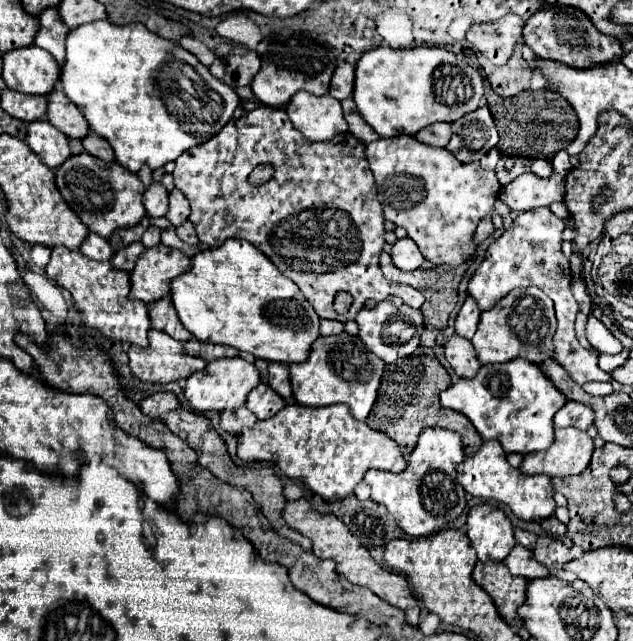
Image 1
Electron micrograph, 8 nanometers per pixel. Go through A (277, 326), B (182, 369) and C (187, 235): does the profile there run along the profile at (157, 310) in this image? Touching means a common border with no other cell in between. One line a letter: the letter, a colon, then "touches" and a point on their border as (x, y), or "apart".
A: touches (180, 319)
B: touches (168, 335)
C: apart

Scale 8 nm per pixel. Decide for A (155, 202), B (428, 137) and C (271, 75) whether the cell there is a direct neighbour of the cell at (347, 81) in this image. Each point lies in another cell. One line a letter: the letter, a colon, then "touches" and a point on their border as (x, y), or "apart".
A: apart
B: apart
C: touches (332, 76)

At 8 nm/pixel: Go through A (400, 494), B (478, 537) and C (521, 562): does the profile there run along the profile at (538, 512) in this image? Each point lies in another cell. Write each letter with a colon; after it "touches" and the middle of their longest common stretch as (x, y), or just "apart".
A: touches (456, 476)
B: touches (493, 502)
C: apart

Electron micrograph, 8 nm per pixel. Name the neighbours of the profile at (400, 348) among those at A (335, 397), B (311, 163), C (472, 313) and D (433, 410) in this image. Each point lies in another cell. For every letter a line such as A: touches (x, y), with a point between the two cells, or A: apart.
A: touches (370, 350)
B: touches (411, 307)
C: apart
D: touches (404, 356)

